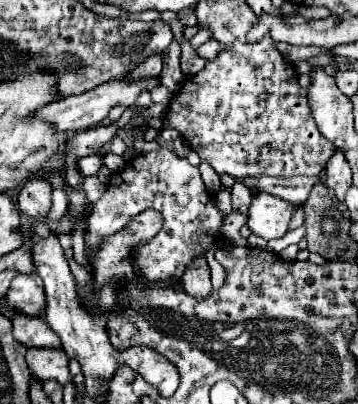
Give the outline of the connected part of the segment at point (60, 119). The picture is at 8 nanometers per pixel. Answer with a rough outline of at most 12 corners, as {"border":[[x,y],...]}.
{"border":[[109,80],[41,106],[29,118],[57,132],[97,126],[113,106],[133,106],[139,90],[159,86]]}

